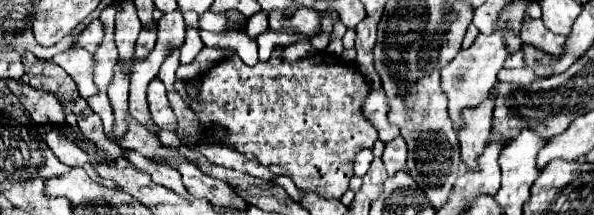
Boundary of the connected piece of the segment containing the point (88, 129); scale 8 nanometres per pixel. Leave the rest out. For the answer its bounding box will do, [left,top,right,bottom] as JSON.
[76,113,123,159]

